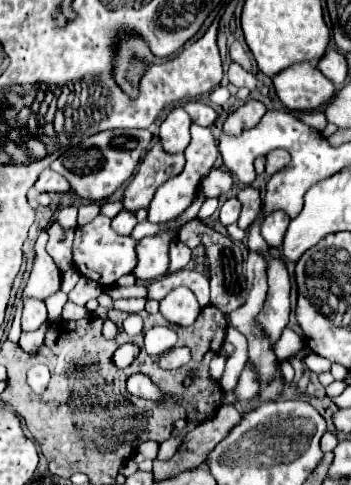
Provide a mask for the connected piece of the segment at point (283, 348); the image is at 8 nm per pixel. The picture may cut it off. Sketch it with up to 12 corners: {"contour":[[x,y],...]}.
{"contour":[[284,329],[276,341],[276,355],[290,359],[302,347],[298,335]]}

